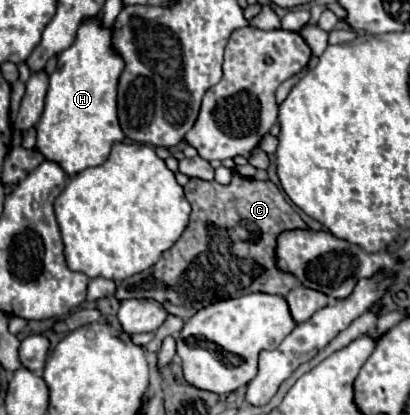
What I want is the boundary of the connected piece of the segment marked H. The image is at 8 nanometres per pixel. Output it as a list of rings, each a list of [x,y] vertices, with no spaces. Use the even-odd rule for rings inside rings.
[[[100,16],[84,20],[78,28],[74,44],[58,54],[58,66],[50,76],[46,106],[36,126],[38,130],[36,148],[44,154],[46,160],[58,162],[68,176],[74,176],[90,166],[100,166],[108,158],[112,144],[124,140],[116,116],[116,86],[124,68],[124,60],[122,56],[118,56],[118,52],[114,52],[114,42],[110,40],[110,36],[112,28],[106,28]]]

